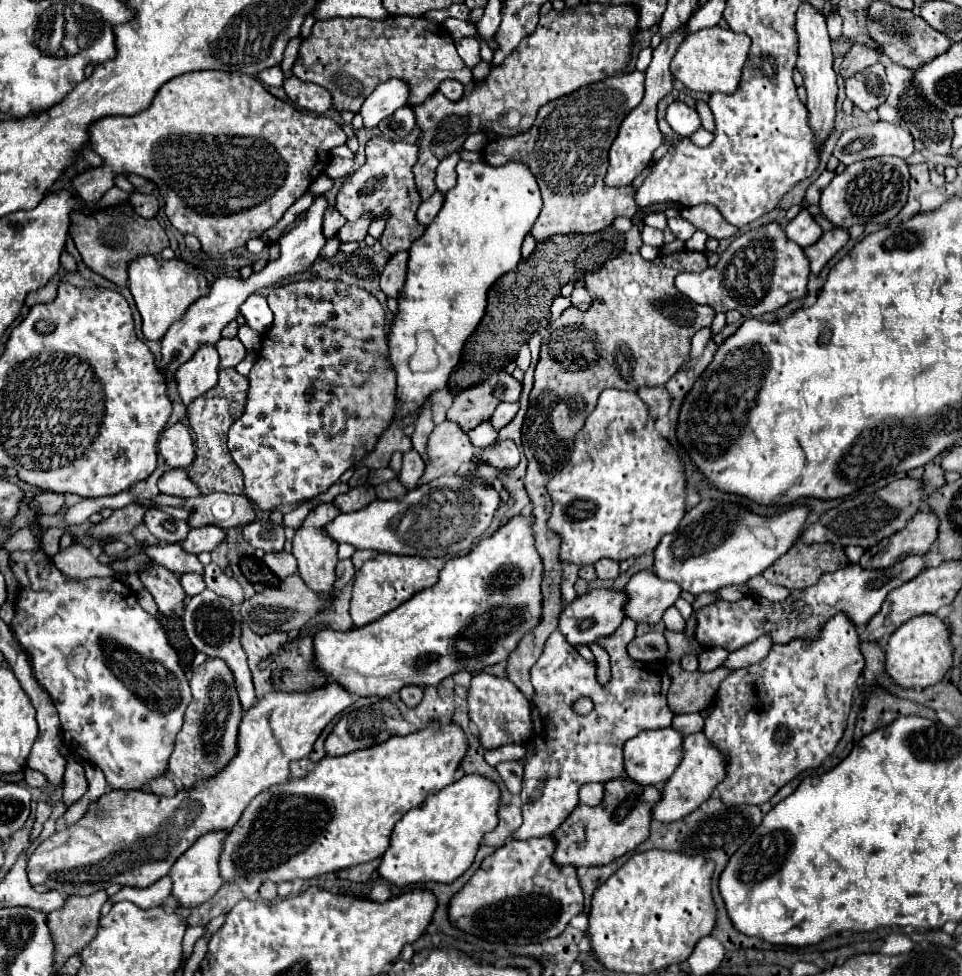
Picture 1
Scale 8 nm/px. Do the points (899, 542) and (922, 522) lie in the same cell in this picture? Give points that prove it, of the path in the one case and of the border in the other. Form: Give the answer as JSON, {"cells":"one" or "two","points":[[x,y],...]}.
{"cells":"one","points":[[913,535]]}

